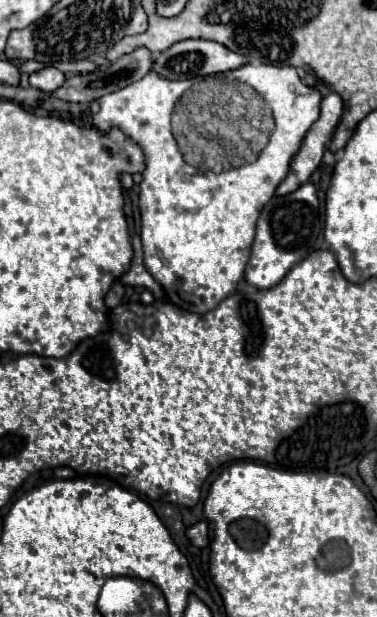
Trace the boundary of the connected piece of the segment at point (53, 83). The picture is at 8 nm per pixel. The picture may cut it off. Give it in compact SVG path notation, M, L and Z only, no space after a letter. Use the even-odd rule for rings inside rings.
M48 66L48 68L42 68L40 72L34 72L30 74L30 84L46 94L52 94L54 90L58 90L62 84L66 82L66 76L54 68L54 66Z

